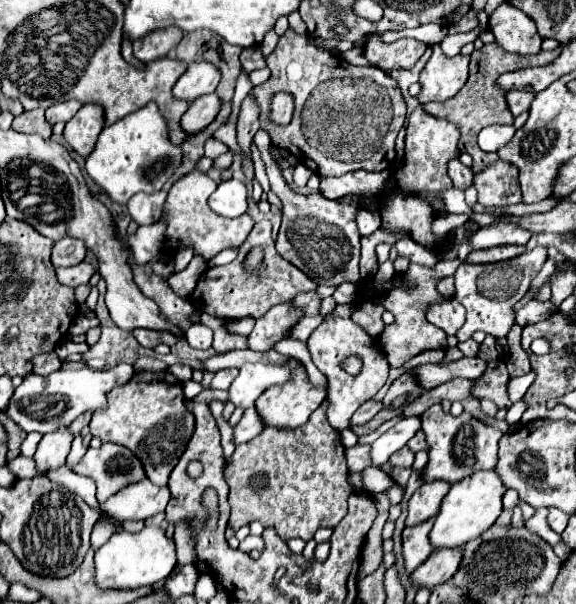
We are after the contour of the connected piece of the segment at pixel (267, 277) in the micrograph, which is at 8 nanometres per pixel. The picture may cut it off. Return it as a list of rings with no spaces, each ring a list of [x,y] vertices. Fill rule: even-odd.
[[[261,220],[253,226],[251,234],[247,236],[245,244],[241,246],[237,258],[231,264],[213,266],[199,276],[197,286],[189,296],[189,302],[195,306],[195,310],[207,312],[217,318],[231,318],[231,320],[239,320],[245,316],[261,318],[271,306],[289,302],[297,294],[309,292],[315,288],[317,288],[317,284],[311,278],[307,278],[297,266],[293,266],[289,260],[285,260],[275,250],[275,240],[271,238],[271,222]],[[255,246],[263,248],[263,262],[257,272],[249,272],[249,270],[245,270],[245,258]]]

